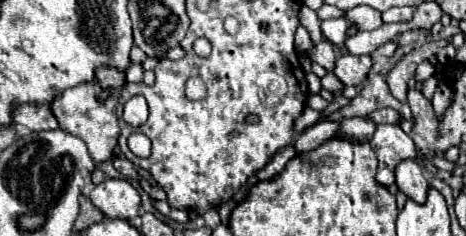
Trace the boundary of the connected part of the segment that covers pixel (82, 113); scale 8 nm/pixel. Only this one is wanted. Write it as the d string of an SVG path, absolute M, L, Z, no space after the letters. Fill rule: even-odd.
M104 66L104 68L96 70L92 82L64 90L50 104L50 110L56 116L60 128L70 132L70 134L74 134L74 136L78 136L80 140L84 140L86 146L88 146L90 156L96 162L110 160L112 154L114 154L114 148L118 144L120 128L118 128L118 118L116 118L116 106L118 106L118 100L120 100L120 94L122 94L124 86L126 86L126 74L116 70L116 68L112 68L112 66ZM106 88L110 90L110 94L108 94L108 98L104 102L100 102L98 96Z

